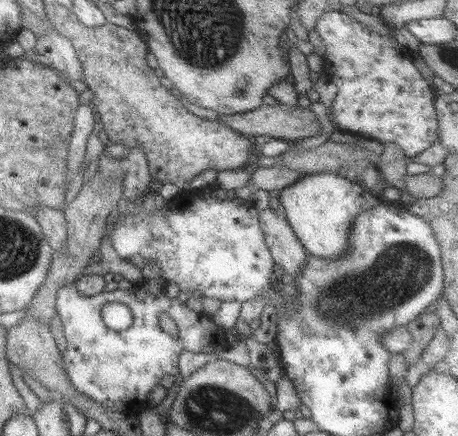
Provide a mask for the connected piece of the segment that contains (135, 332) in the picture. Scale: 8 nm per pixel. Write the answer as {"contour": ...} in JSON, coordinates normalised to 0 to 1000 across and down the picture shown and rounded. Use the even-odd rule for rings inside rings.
{"contour":[[[159,647],[135,656],[124,670],[124,700],[133,711],[146,778],[146,803],[133,821],[148,874],[166,897],[210,917],[231,938],[301,954],[325,933],[321,906],[347,883],[354,867],[360,860],[389,860],[389,826],[397,805],[472,810],[472,791],[485,805],[498,800],[498,782],[489,773],[493,755],[480,755],[463,725],[430,718],[386,683],[367,681],[362,667],[341,681],[299,651],[282,663],[223,665],[210,677],[188,679],[168,670]],[[249,693],[288,704],[290,734],[273,757],[249,759],[225,734],[225,704]],[[354,722],[380,734],[389,752],[384,778],[349,748]]]}

